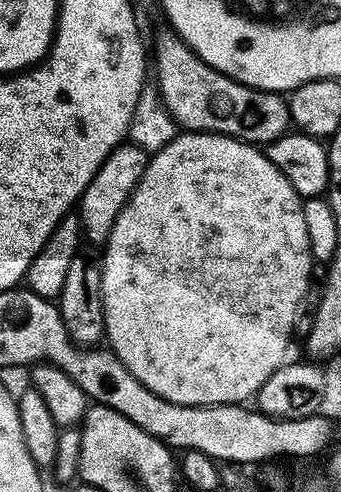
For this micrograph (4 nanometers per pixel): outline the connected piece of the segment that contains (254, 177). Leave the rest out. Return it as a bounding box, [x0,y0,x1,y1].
[102,132,314,405]

